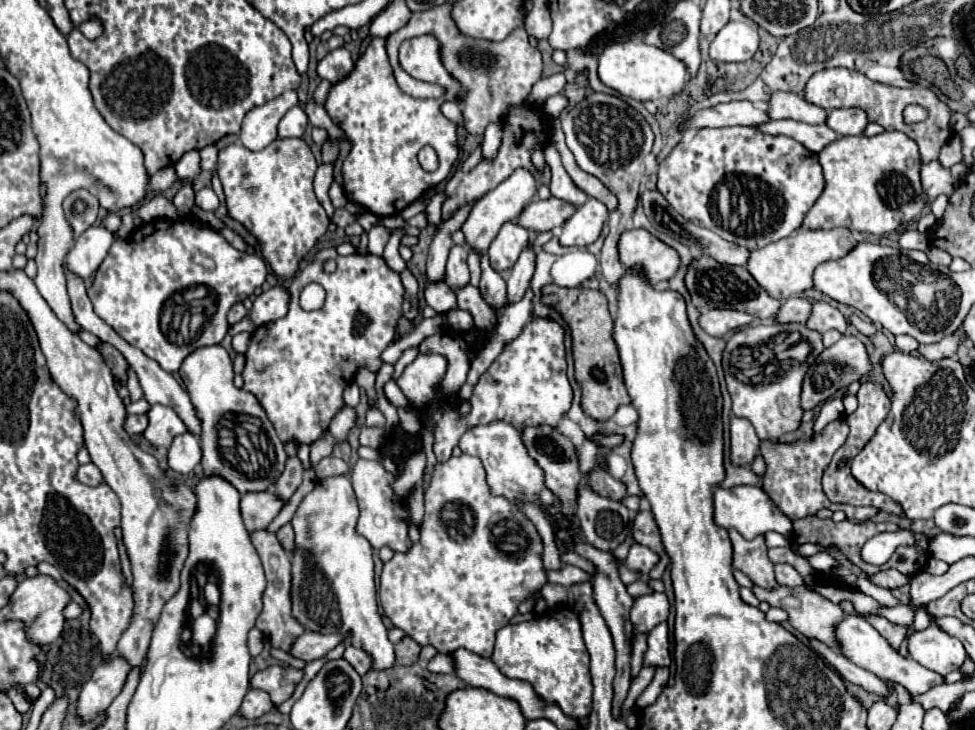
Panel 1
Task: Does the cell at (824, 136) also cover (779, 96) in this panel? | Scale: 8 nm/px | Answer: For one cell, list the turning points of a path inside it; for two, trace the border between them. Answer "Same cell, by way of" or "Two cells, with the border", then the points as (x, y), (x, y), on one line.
Two cells, with the border (771, 120), (793, 119), (796, 121), (803, 121), (805, 124), (825, 124)

